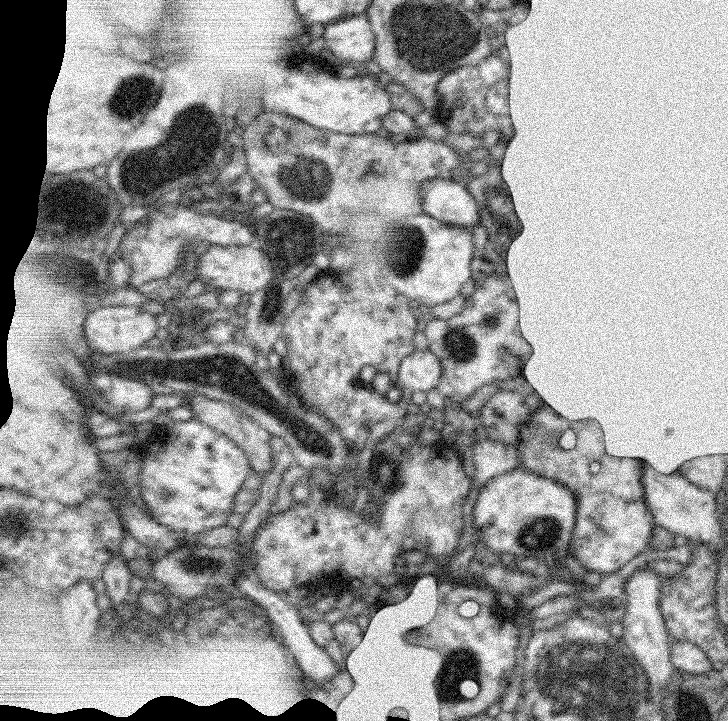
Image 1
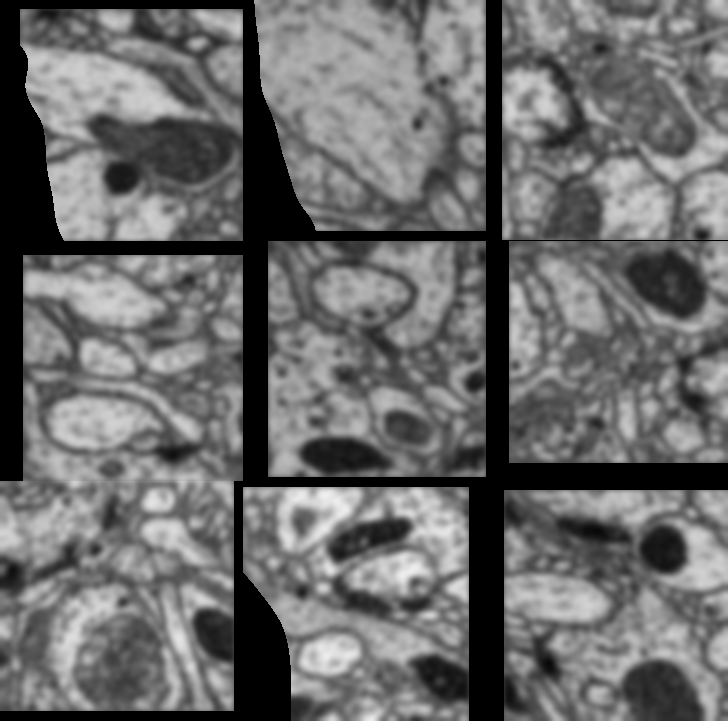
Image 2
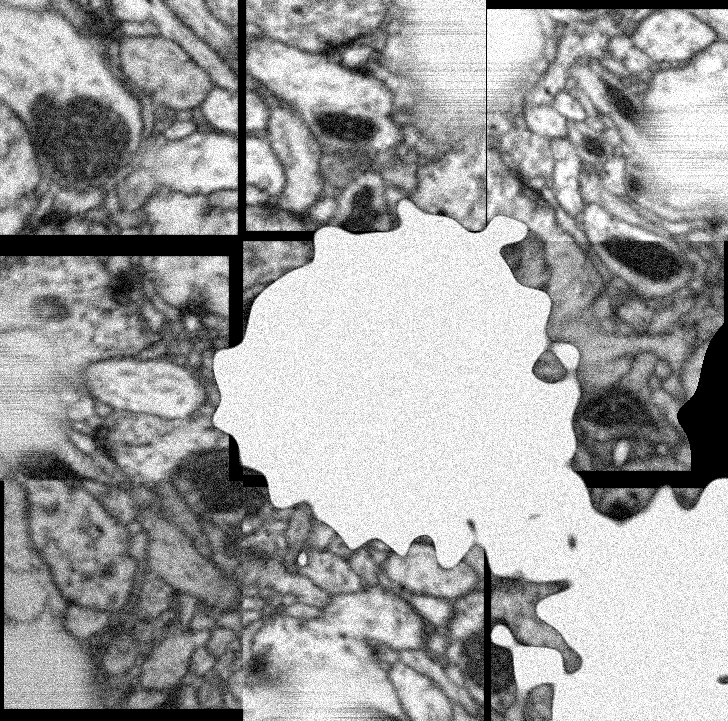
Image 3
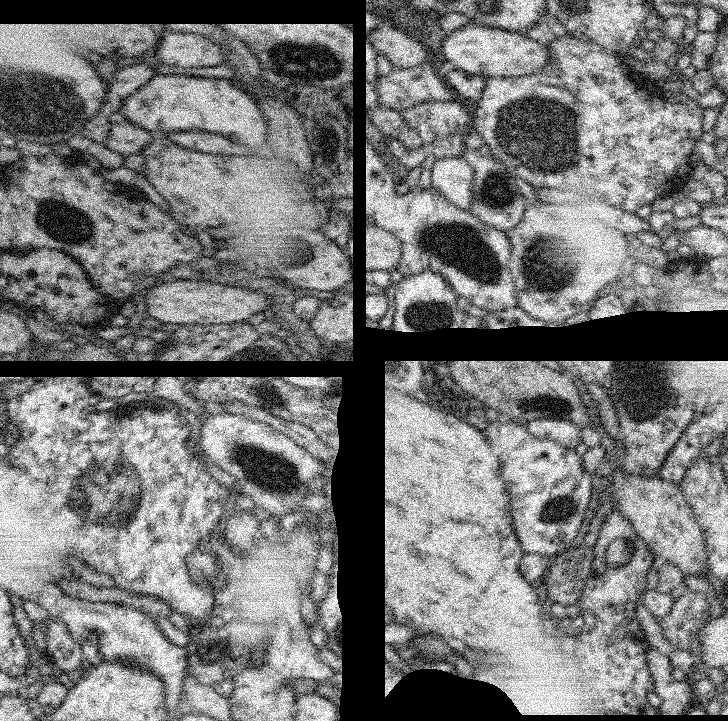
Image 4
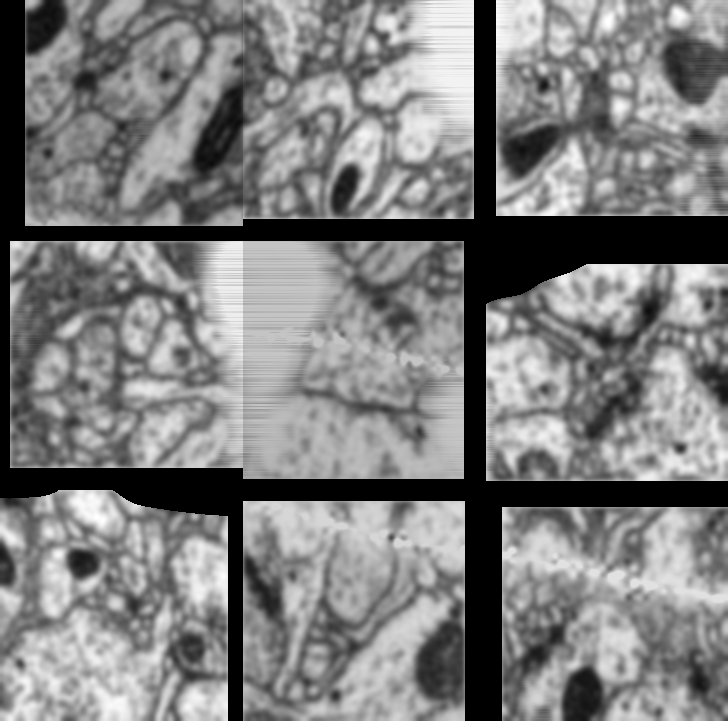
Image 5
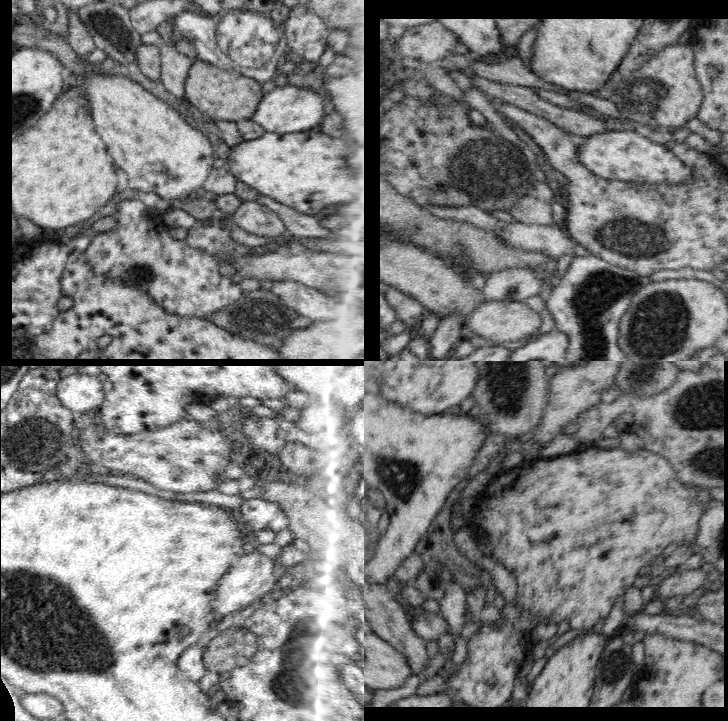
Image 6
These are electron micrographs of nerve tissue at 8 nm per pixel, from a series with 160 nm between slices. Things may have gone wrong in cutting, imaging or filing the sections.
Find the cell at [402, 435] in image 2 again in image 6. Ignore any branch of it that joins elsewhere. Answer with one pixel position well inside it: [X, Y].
[513, 285]

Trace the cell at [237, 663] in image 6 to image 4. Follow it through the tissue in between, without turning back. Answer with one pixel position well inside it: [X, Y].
[565, 586]

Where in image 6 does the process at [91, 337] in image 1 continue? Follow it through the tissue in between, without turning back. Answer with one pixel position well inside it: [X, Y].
[80, 392]

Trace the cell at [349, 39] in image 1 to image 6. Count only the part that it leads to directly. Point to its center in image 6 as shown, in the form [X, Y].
[286, 110]

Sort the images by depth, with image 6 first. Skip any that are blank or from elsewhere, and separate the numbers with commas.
6, 5, 4, 3, 2, 1

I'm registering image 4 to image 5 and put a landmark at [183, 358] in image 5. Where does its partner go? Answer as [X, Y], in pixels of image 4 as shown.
[414, 150]

